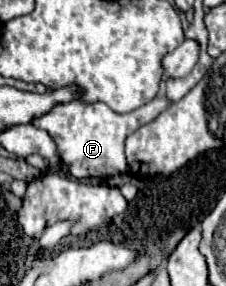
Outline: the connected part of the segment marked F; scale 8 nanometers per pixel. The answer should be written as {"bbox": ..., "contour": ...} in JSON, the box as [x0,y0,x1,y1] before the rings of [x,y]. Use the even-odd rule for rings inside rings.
{"bbox":[32,97,170,179],"contour":[[[156,97],[150,103],[130,111],[130,113],[116,113],[106,103],[86,105],[82,101],[68,101],[54,105],[48,113],[34,117],[32,123],[38,129],[44,129],[56,143],[56,153],[66,165],[68,173],[78,179],[84,177],[112,177],[118,173],[126,173],[126,157],[124,157],[124,139],[136,131],[140,125],[150,123],[158,113],[162,113],[170,103],[166,97]]]}

